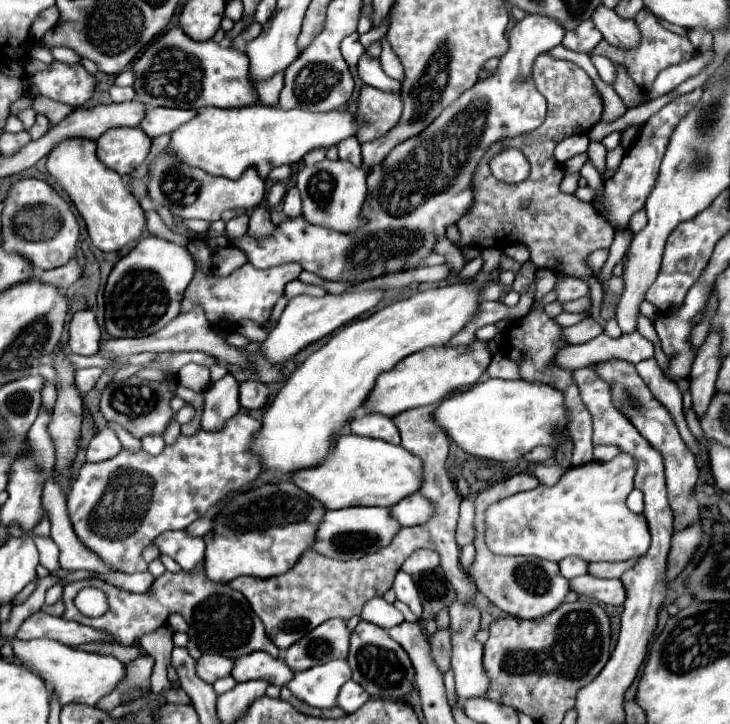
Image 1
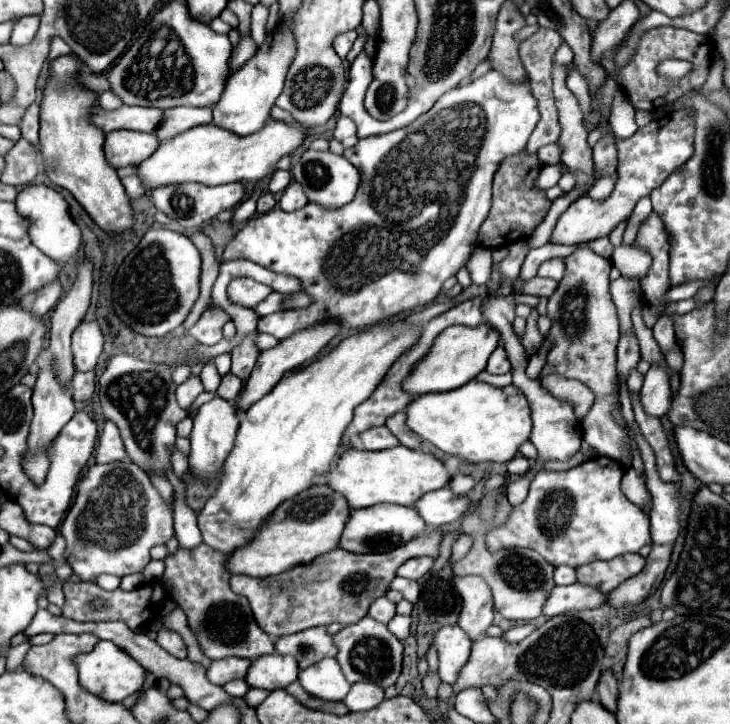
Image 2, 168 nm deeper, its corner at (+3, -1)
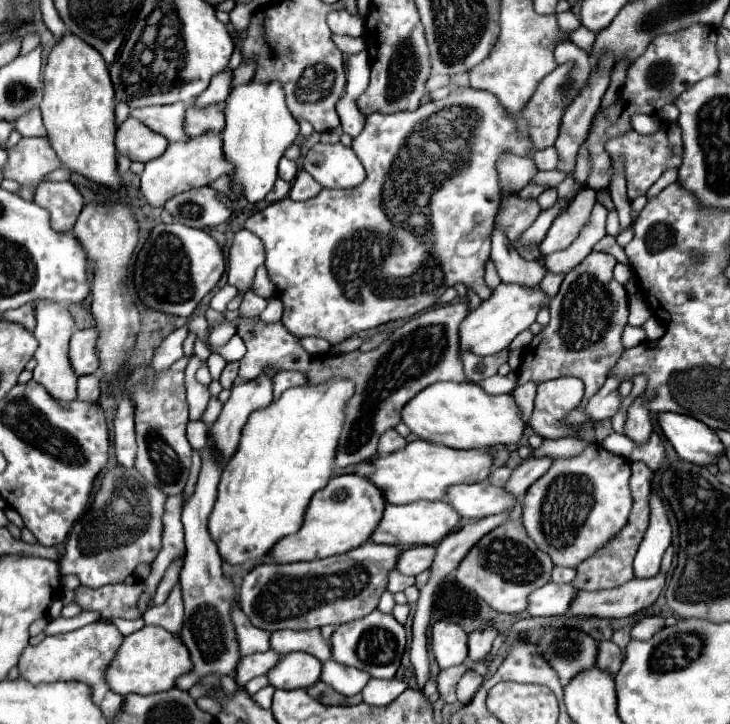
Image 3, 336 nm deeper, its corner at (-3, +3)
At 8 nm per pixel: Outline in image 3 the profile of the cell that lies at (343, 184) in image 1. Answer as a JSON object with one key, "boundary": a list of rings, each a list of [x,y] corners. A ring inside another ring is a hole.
{"boundary":[[[314,144],[304,156],[304,170],[324,188],[354,188],[364,182],[366,172],[352,148],[336,144]]]}

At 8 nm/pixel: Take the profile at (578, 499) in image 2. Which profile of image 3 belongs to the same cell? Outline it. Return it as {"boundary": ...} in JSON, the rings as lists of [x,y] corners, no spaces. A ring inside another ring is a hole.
{"boundary":[[[590,442],[578,456],[556,458],[550,470],[544,476],[540,476],[524,494],[522,524],[526,528],[526,534],[534,540],[534,544],[538,544],[538,548],[542,548],[542,552],[550,554],[556,566],[576,568],[582,560],[592,556],[610,538],[614,538],[616,532],[620,532],[620,528],[624,528],[632,508],[628,480],[630,460],[608,452],[600,442]]]}

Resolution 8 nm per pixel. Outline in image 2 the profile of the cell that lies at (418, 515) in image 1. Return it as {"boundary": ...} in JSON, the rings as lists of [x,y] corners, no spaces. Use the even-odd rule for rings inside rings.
{"boundary":[[[442,488],[424,494],[410,508],[416,508],[416,512],[420,512],[428,528],[438,528],[462,518],[468,512],[468,502],[470,500],[466,496],[454,496],[448,488]]]}

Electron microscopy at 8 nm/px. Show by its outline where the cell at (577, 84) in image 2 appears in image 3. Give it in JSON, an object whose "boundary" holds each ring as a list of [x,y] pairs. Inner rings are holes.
{"boundary":[[[581,25],[578,29],[571,32],[569,37],[572,42],[589,54],[595,42],[596,33]]]}

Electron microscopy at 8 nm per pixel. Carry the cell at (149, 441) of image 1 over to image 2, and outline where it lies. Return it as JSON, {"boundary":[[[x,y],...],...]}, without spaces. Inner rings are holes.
{"boundary":[[[172,470],[166,472],[170,484],[174,486],[176,492],[176,508],[174,508],[174,538],[178,540],[178,548],[192,550],[202,544],[200,530],[196,526],[196,514],[184,504],[184,486],[176,478]]]}

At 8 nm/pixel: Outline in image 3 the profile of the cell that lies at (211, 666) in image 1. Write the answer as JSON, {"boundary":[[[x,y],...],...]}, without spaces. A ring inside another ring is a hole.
{"boundary":[[[274,650],[262,652],[262,654],[250,654],[250,656],[242,656],[238,670],[236,670],[236,680],[238,684],[246,684],[248,680],[260,676],[260,674],[268,674],[280,660],[280,654]]]}

